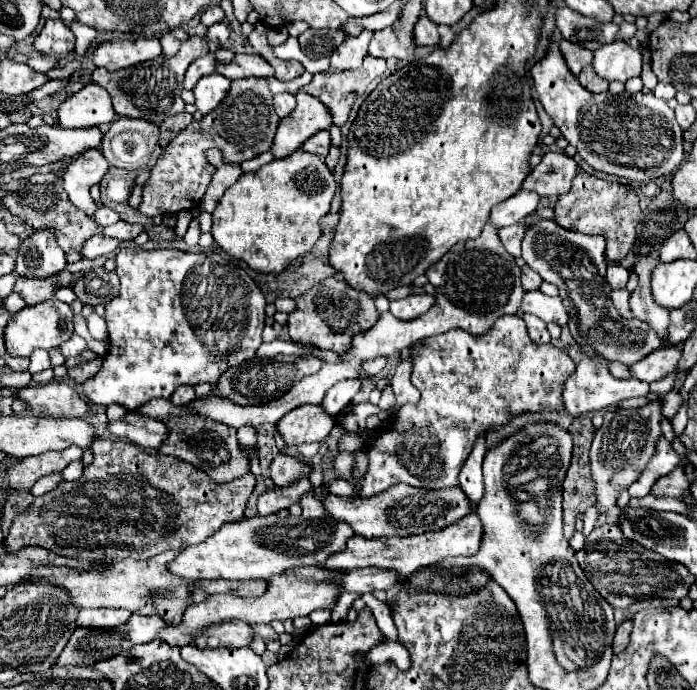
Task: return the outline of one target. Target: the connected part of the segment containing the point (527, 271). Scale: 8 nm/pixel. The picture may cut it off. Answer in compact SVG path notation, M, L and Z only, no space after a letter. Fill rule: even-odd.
M524 266L524 268L522 268L522 286L524 286L524 290L526 290L526 292L528 292L528 290L538 290L540 284L542 284L540 274L534 272L530 266Z

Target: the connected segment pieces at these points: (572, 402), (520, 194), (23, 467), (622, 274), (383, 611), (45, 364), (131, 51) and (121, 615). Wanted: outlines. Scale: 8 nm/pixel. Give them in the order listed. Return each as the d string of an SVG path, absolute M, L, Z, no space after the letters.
M572 344L568 348L568 354L570 358L574 360L576 364L576 370L574 374L570 374L564 382L564 392L562 392L562 398L564 398L564 406L566 410L572 414L572 416L582 416L582 414L594 414L594 412L600 412L602 408L610 408L614 404L618 404L620 400L624 398L632 398L632 396L646 396L648 394L648 384L642 382L642 380L636 380L636 378L630 378L630 380L618 380L610 374L608 370L608 360L604 360L599 353L594 356L588 356L582 352L582 348L578 344Z
M518 190L512 198L504 200L502 204L496 204L490 214L490 222L498 228L516 224L522 220L526 214L532 214L538 208L540 196L530 190Z
M66 448L62 452L44 452L38 456L22 458L6 470L4 486L16 492L30 492L38 478L62 472L70 462L78 460L80 456L80 448Z
M620 264L608 266L608 284L612 288L624 288L628 278L630 278L630 270L626 270L624 266L620 266Z
M364 593L360 596L366 606L372 610L376 622L378 622L378 628L382 630L382 634L390 640L398 640L398 632L396 632L396 626L394 626L394 620L392 620L392 614L390 614L390 606L386 602L380 602L376 600L372 593Z
M34 350L32 356L30 356L30 368L28 370L32 374L36 374L36 372L42 372L46 368L50 368L50 356L48 356L48 352L46 350Z
M158 38L150 40L106 40L98 44L94 50L94 66L106 68L110 72L134 66L138 62L146 62L158 58L162 54L162 46Z
M106 608L80 610L80 614L78 614L78 626L114 628L114 626L126 624L128 618L130 618L130 612L126 612L126 610L106 610Z

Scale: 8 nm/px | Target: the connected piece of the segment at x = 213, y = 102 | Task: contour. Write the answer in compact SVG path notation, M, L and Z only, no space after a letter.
M218 72L204 76L198 80L196 88L194 88L194 96L196 96L196 108L202 114L212 112L228 94L230 90L230 80Z

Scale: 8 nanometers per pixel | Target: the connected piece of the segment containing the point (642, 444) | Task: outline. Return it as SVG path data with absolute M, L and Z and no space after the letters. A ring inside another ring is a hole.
M654 400L640 408L610 408L604 412L604 424L596 430L590 448L590 478L594 480L596 508L600 514L616 506L618 494L640 478L648 460L654 456L656 442L662 436L660 422L664 420L664 416L660 410L660 400Z

